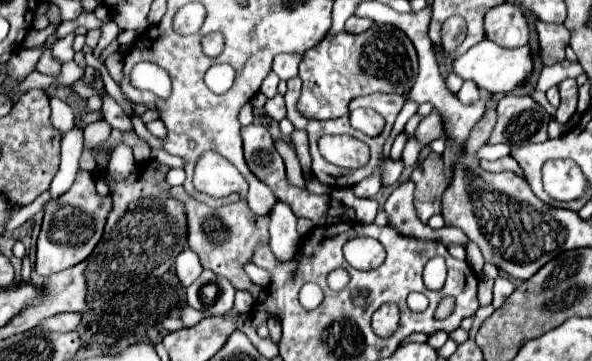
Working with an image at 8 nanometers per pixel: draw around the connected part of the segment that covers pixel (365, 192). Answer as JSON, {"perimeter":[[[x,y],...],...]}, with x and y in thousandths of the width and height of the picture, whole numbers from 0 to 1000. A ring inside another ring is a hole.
{"perimeter":[[[637,460],[632,488],[625,488],[625,493],[618,493],[618,499],[605,504],[595,526],[598,526],[598,537],[601,537],[605,548],[618,548],[618,543],[628,548],[642,521],[645,521],[644,463]]]}

